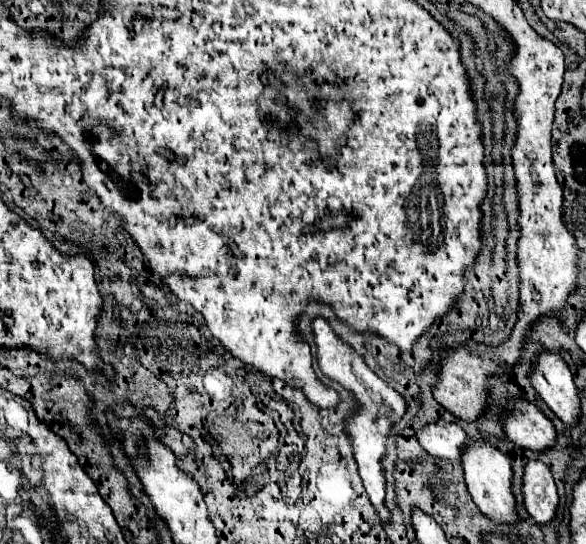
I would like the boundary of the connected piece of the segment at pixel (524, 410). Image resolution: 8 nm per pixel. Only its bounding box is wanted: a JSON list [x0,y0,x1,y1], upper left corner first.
[504,401,558,451]

